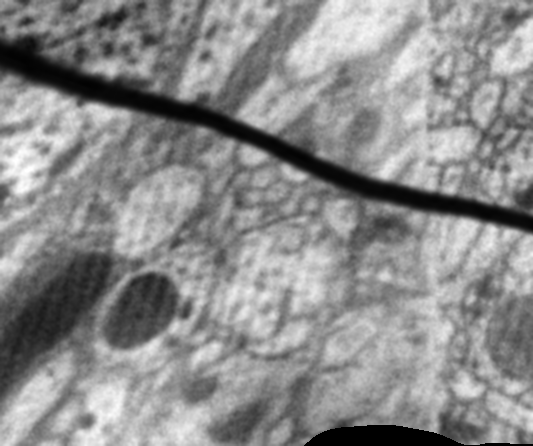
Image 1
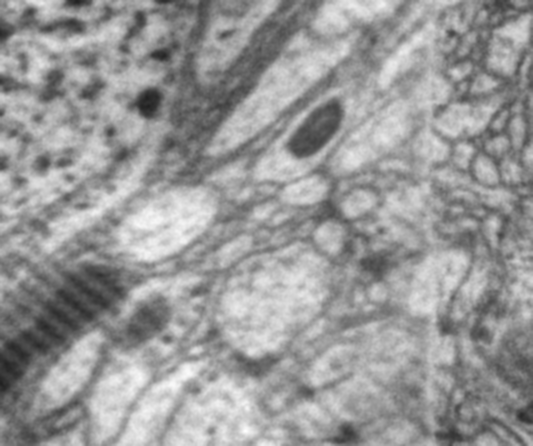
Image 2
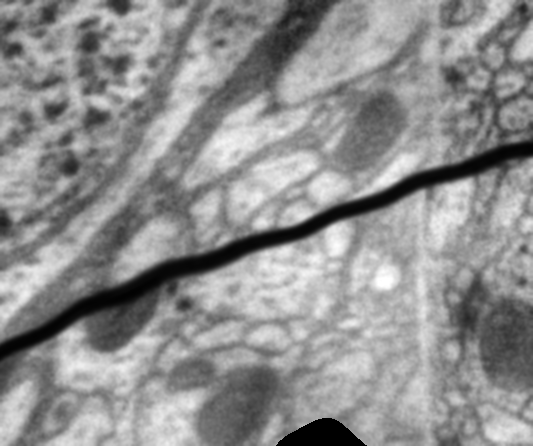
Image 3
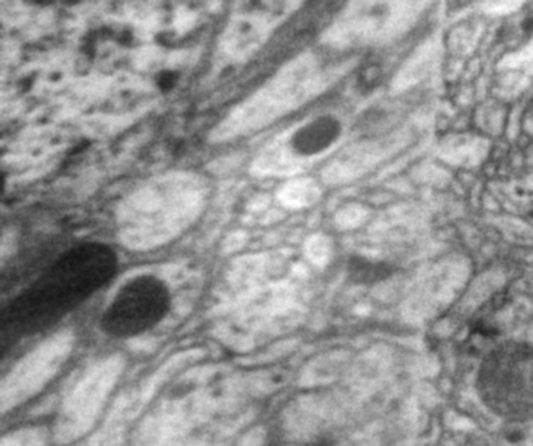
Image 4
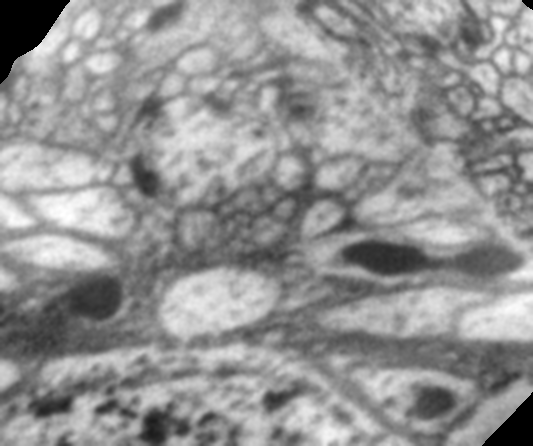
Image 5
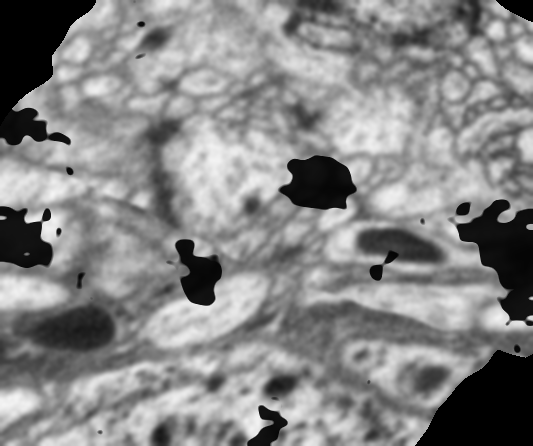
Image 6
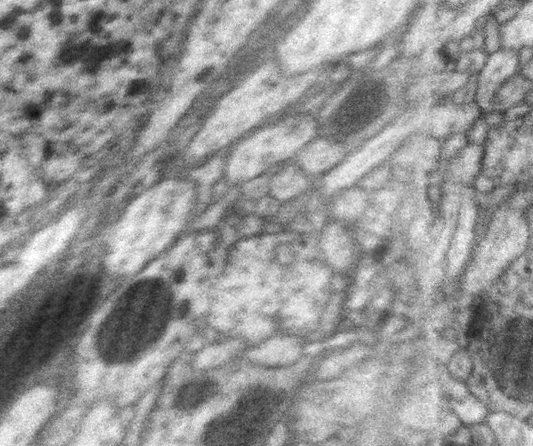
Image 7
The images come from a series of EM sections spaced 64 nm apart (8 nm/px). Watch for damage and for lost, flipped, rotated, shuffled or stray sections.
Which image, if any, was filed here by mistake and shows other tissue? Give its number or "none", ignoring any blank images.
none

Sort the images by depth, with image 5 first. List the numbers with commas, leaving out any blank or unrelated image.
5, 6, 2, 4, 1, 7, 3

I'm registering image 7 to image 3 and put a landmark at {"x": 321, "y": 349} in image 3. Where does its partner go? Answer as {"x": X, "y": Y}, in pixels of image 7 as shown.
{"x": 326, "y": 361}

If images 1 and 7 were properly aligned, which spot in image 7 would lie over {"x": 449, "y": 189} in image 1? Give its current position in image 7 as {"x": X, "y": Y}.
{"x": 449, "y": 164}

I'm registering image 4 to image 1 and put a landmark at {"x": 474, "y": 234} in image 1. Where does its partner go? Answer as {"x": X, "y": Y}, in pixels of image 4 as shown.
{"x": 471, "y": 275}

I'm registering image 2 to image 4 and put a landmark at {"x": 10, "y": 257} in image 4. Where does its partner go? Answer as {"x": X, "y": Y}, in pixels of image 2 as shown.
{"x": 10, "y": 290}

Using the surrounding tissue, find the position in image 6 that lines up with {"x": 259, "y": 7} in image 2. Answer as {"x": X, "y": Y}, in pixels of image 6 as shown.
{"x": 418, "y": 358}

